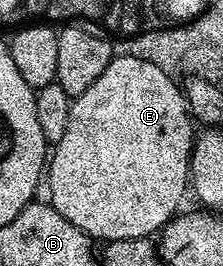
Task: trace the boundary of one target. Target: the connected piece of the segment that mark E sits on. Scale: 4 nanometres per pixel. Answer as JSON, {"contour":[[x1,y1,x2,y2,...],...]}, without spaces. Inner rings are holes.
{"contour":[[115,55,111,59,111,63,107,63,103,75,99,75,99,79,95,79,95,83,91,83,91,87,87,87,87,91,72,98,67,127,63,130,63,139,52,146,51,156,47,161,47,185,49,181,47,201,55,211,59,211,59,215,63,215,63,219,67,219,67,223,75,223,75,227,79,227,79,231,83,231,89,238,101,243,139,239,140,237,152,238,154,235,160,234,161,230,165,228,165,224,171,218,176,217,182,208,181,200,184,199,185,193,187,197,187,190,190,188,190,161,195,140,195,130,193,131,195,121,189,112,189,104,185,102,182,86,178,82,176,85,173,80,174,78,170,74,163,72,158,65,147,59]]}

